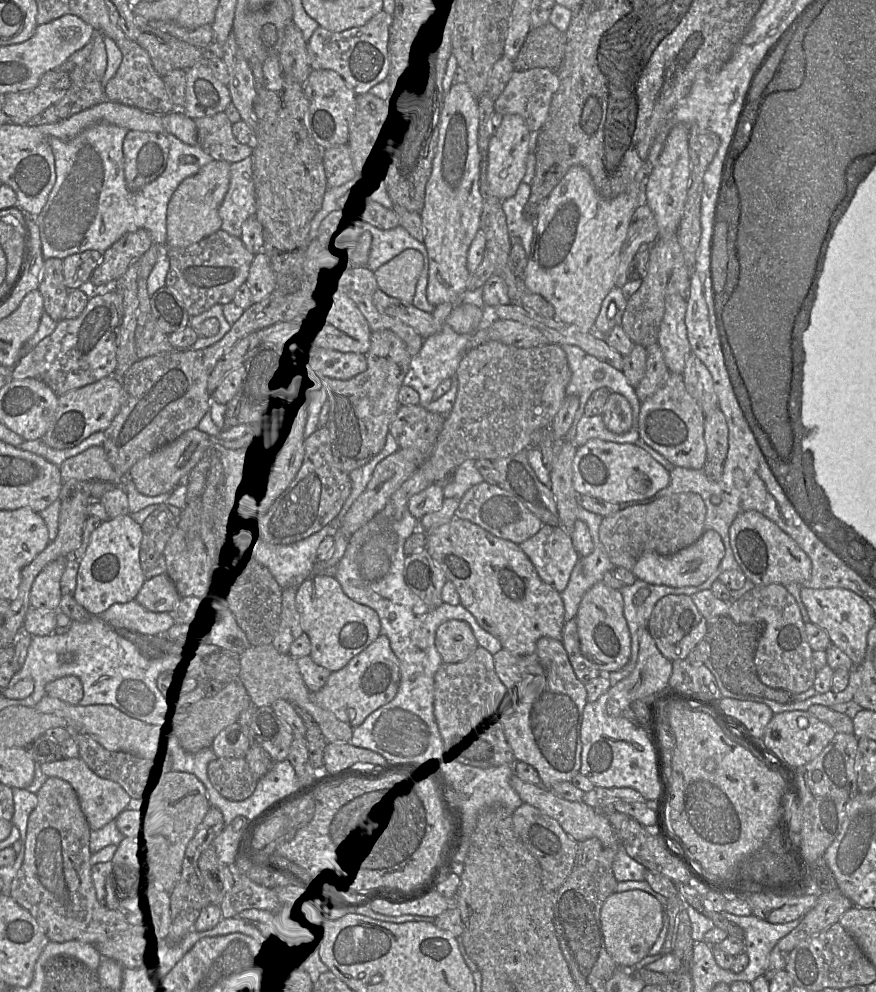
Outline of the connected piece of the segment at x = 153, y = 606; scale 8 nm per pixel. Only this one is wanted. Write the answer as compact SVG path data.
M167 573L146 579L135 600L154 612L173 611L181 597Z

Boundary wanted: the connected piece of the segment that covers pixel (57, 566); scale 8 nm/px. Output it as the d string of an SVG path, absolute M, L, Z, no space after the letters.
M61 557L46 565L35 578L30 592L30 605L38 609L58 610L61 600L60 579L68 557Z

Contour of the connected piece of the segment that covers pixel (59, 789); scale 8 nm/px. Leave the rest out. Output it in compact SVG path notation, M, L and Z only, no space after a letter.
M47 777L36 795L38 803L28 818L24 860L12 881L10 896L30 912L50 941L78 940L96 945L117 935L129 934L126 913L107 909L97 900L91 877L91 829L73 787L63 779Z

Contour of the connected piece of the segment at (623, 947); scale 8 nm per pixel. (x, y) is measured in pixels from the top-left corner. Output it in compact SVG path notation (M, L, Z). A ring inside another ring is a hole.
M643 890L614 892L601 907L600 921L607 952L619 968L632 968L648 956L655 943L663 926L663 909L654 896Z

